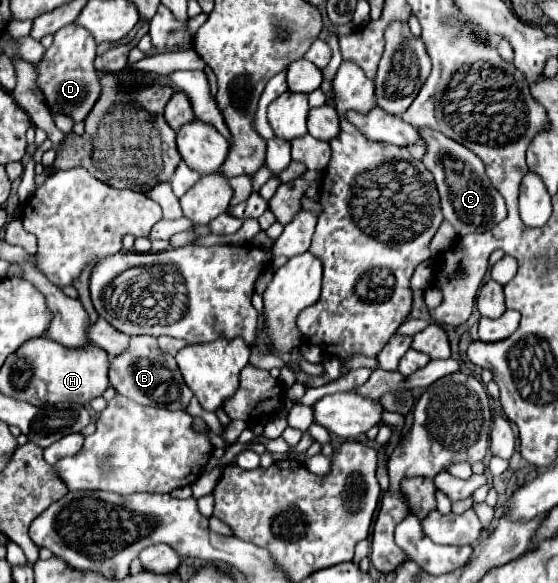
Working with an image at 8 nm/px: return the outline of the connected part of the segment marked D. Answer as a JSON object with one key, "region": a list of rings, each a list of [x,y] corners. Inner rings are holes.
{"region":[[[69,24],[55,34],[55,40],[45,50],[41,62],[35,64],[37,86],[45,94],[45,104],[53,114],[67,114],[73,118],[73,122],[83,122],[95,106],[101,94],[99,74],[93,64],[97,58],[95,46],[93,36],[89,36],[85,28]]]}

